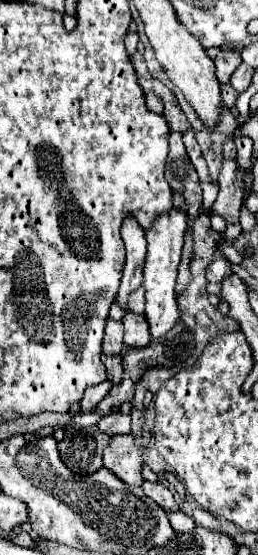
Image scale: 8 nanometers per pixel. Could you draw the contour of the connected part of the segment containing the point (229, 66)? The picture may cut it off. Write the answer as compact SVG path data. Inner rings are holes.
M222 50L214 58L214 64L216 64L218 82L220 84L228 84L230 82L230 76L234 74L234 70L242 64L242 58L240 58L240 52L236 52L236 50Z

